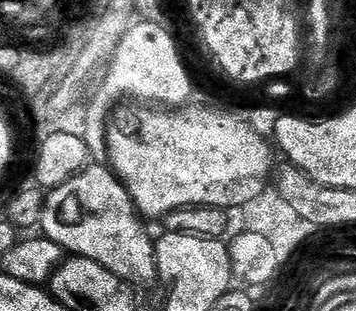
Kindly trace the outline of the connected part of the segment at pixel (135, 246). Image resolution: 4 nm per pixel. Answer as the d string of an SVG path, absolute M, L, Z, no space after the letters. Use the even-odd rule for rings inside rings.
M92 163L68 183L47 192L40 229L52 243L60 243L67 254L92 259L122 281L139 283L153 282L158 276L155 238L150 237L145 224L113 169Z

